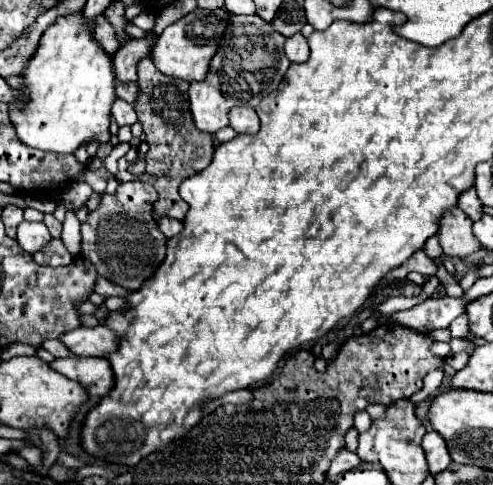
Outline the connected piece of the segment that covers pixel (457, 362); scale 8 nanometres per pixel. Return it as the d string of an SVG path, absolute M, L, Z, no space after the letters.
M459 352L459 353L453 354L452 356L449 355L445 359L445 362L450 366L452 366L458 372L466 366L469 358L470 358L470 355L467 354L466 352Z

